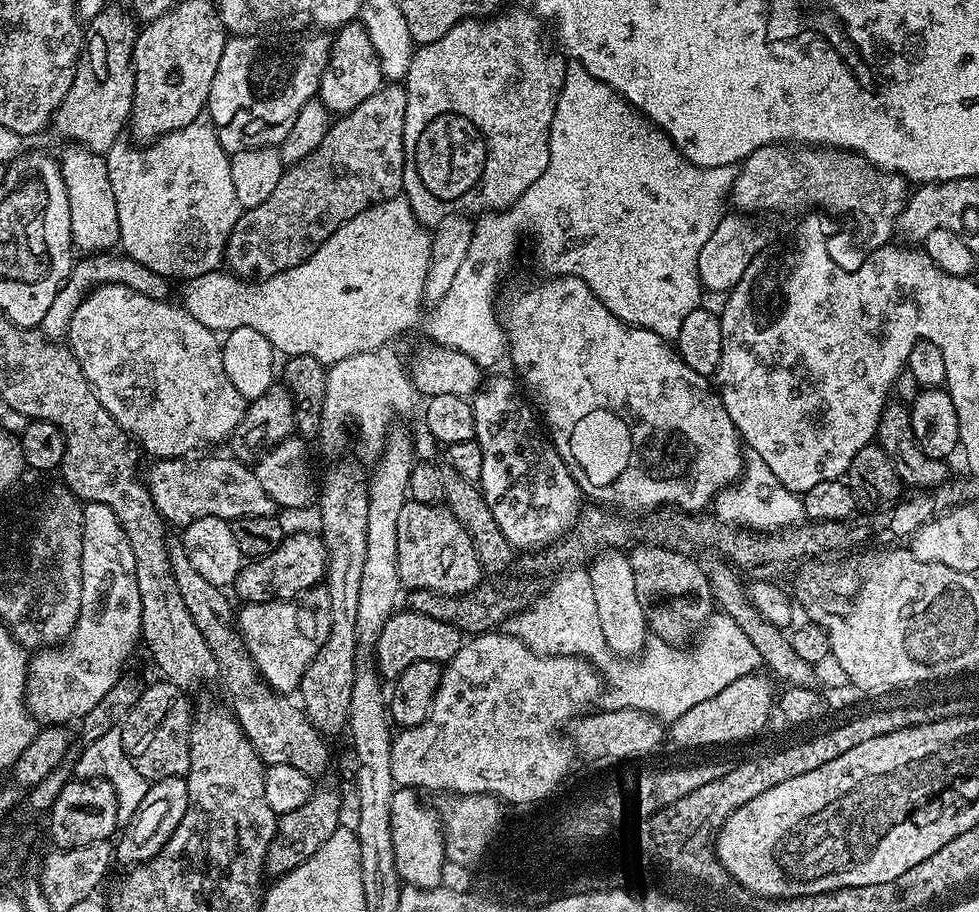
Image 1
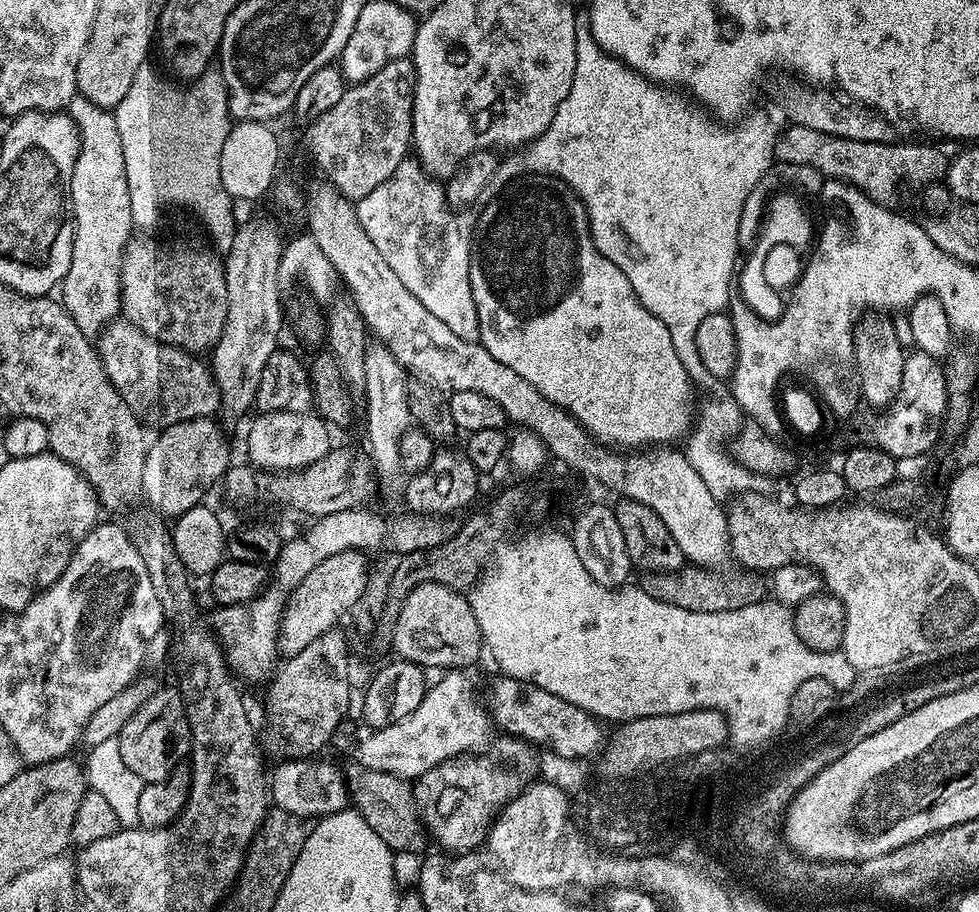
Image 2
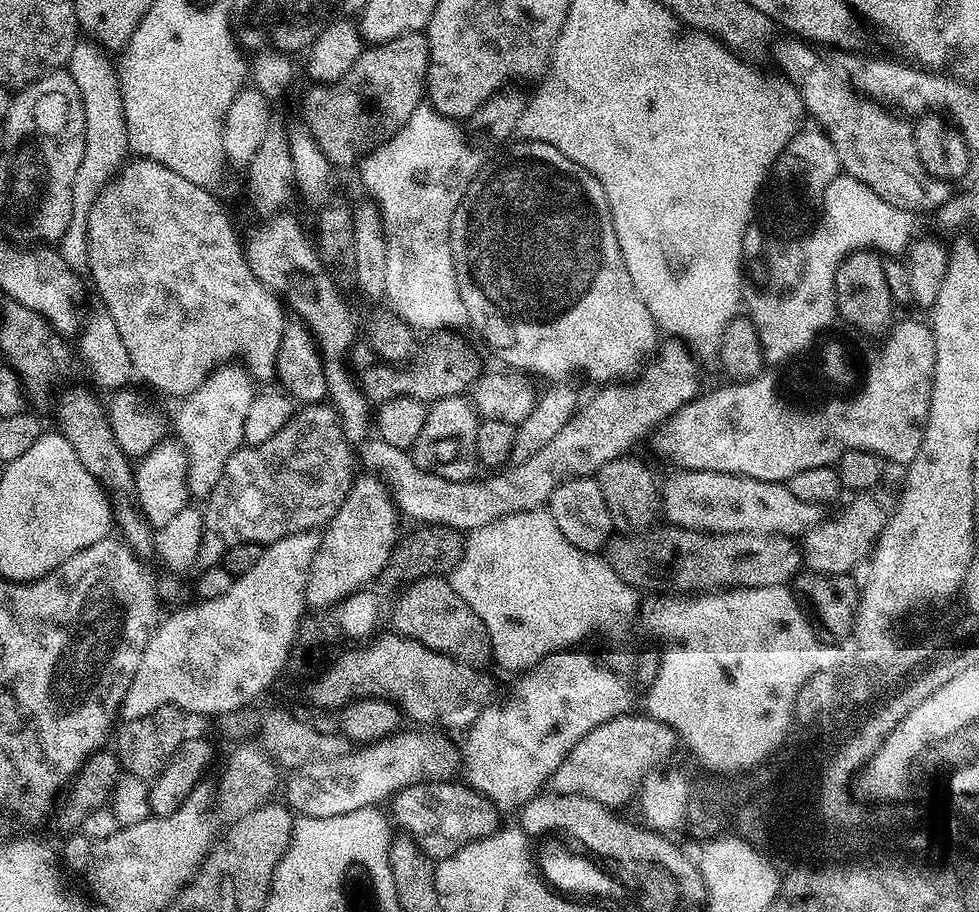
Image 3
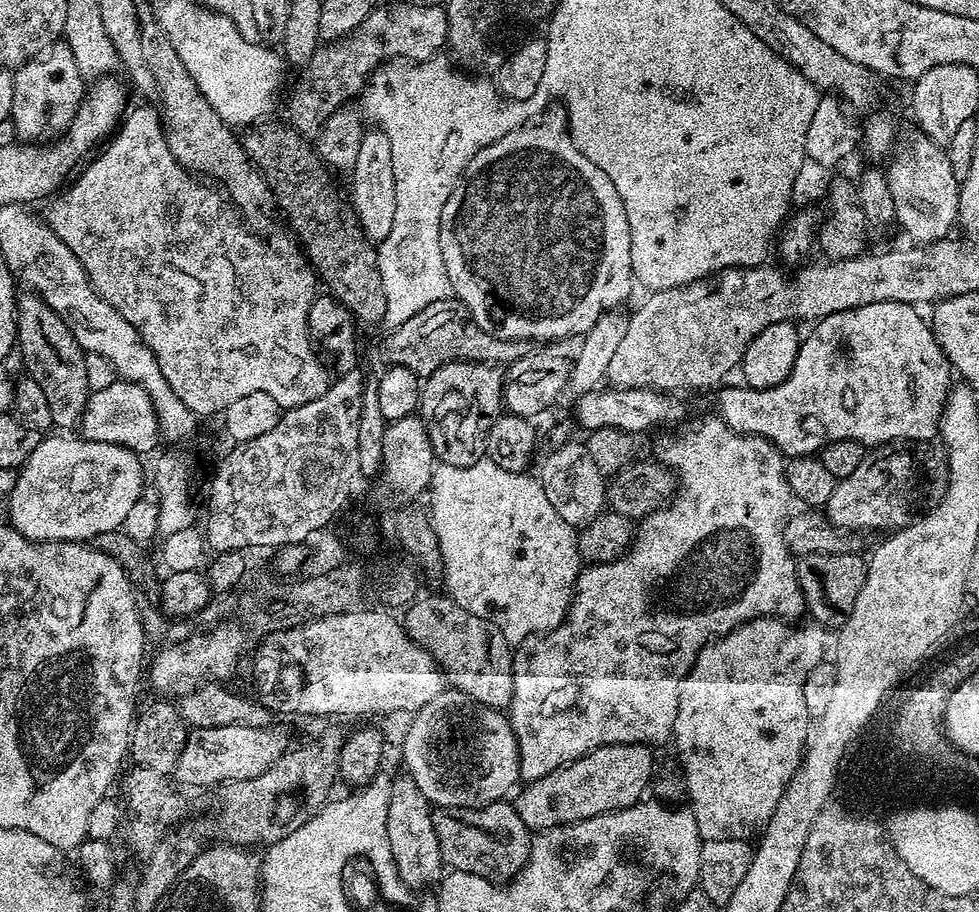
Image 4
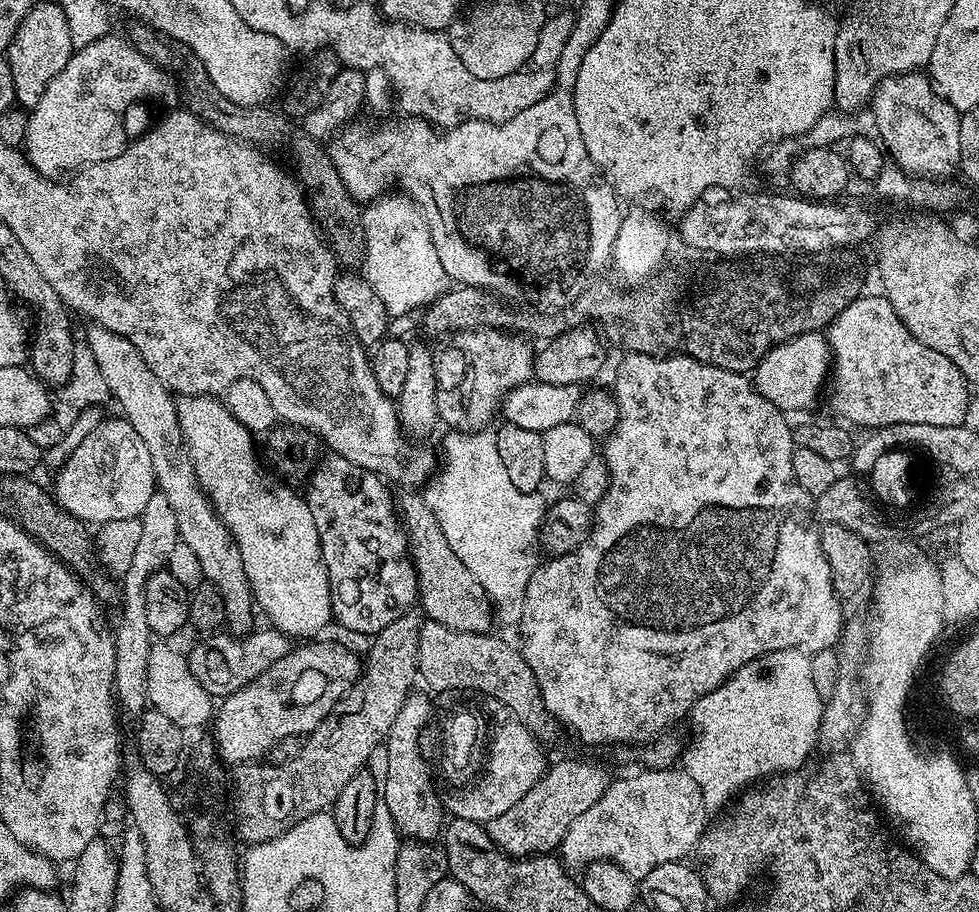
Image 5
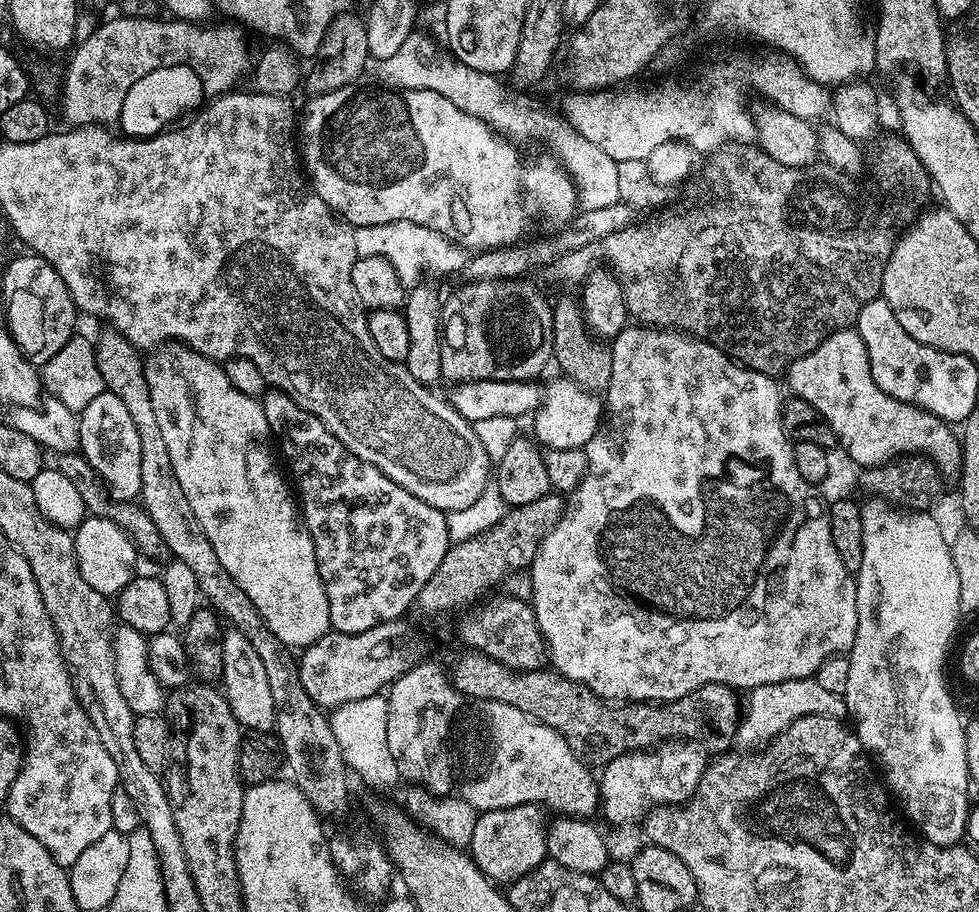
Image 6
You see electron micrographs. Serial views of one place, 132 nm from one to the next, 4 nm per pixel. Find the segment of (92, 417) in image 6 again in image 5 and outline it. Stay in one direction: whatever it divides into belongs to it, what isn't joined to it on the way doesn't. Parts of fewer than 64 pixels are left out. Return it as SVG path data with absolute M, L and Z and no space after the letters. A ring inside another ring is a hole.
M104 418L92 434L83 439L64 465L55 473L54 499L61 508L89 526L138 518L146 502L157 492L154 466L142 437L123 418Z

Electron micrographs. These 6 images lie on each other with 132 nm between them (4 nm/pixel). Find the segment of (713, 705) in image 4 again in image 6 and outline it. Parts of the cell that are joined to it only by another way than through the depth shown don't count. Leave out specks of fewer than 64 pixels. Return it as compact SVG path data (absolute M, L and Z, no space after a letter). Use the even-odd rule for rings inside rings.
M814 678L807 680L791 680L790 682L774 682L766 686L758 686L747 693L748 701L745 699L742 704L742 715L736 726L734 737L737 745L741 744L744 750L760 750L772 743L778 734L782 734L798 718L803 716L838 716L843 717L846 709L844 697L838 694L829 694L823 686L818 686Z

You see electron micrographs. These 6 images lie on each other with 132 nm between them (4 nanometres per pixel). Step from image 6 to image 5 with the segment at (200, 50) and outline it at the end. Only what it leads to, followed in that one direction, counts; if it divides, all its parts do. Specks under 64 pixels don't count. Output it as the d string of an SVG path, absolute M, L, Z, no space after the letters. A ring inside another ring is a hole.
M105 34L90 42L90 46L75 49L66 66L62 66L62 74L51 80L50 86L46 86L46 91L42 93L42 98L38 98L38 102L27 113L28 125L22 151L33 170L41 176L60 178L88 168L91 164L106 162L106 158L118 158L118 154L122 154L130 143L126 127L130 102L143 100L148 92L156 92L156 84L160 84L163 70L147 60L123 35Z

